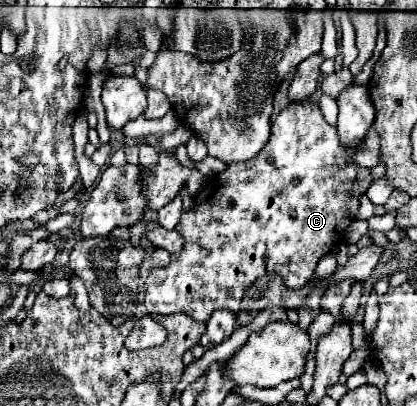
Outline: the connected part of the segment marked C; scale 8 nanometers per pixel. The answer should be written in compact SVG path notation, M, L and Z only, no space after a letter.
M311 99L285 107L273 121L271 139L257 157L227 165L223 173L209 177L193 197L191 207L181 215L175 227L185 239L183 249L171 255L167 267L151 269L145 281L147 311L155 315L185 313L205 323L221 309L229 309L237 315L245 289L259 277L281 273L289 289L299 289L305 281L311 281L319 259L343 241L343 233L357 215L361 197L373 183L371 169L355 163L355 153L361 147L361 143L353 145L353 149L339 145L337 131L323 119L321 109Z

